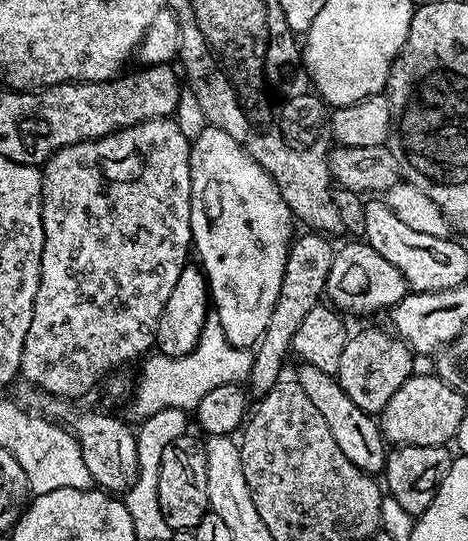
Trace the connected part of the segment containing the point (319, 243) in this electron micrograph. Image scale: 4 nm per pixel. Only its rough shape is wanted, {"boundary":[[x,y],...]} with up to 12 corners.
{"boundary":[[327,235],[291,241],[280,296],[252,350],[251,395],[283,377],[300,320],[323,301]]}

